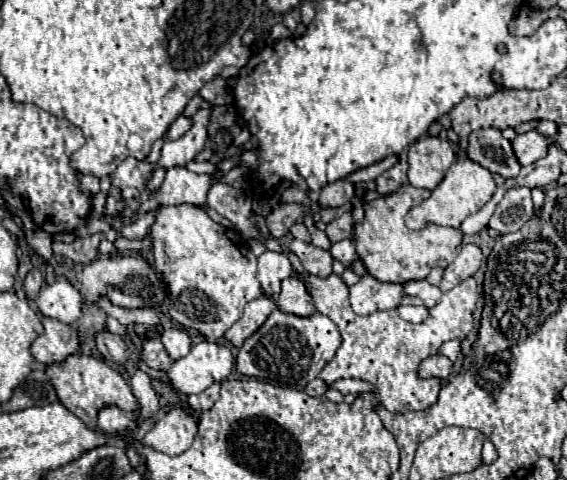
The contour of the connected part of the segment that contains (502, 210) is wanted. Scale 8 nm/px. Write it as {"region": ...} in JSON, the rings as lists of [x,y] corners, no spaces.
{"region":[[[514,187],[514,189],[508,189],[504,199],[496,205],[496,211],[490,217],[488,227],[496,229],[502,235],[512,233],[512,231],[518,231],[532,215],[534,215],[534,207],[532,207],[530,189]]]}

